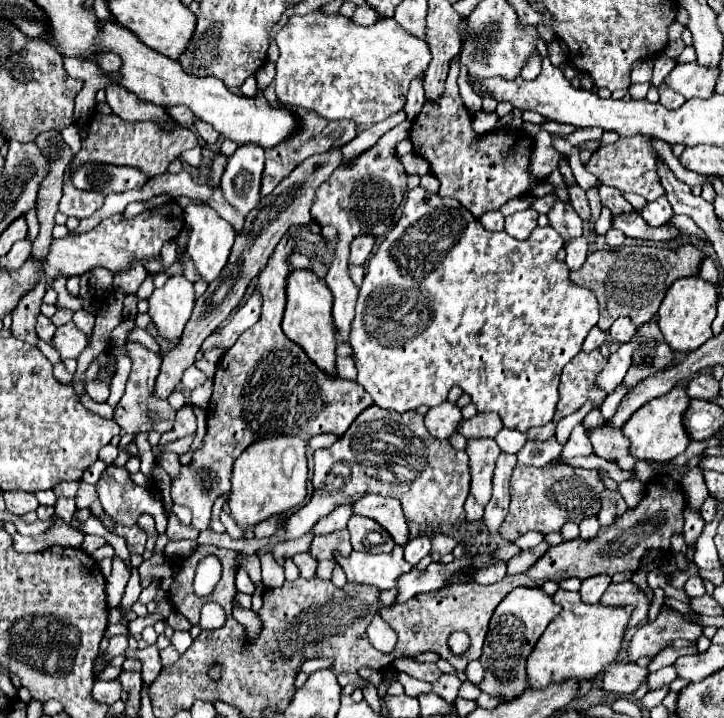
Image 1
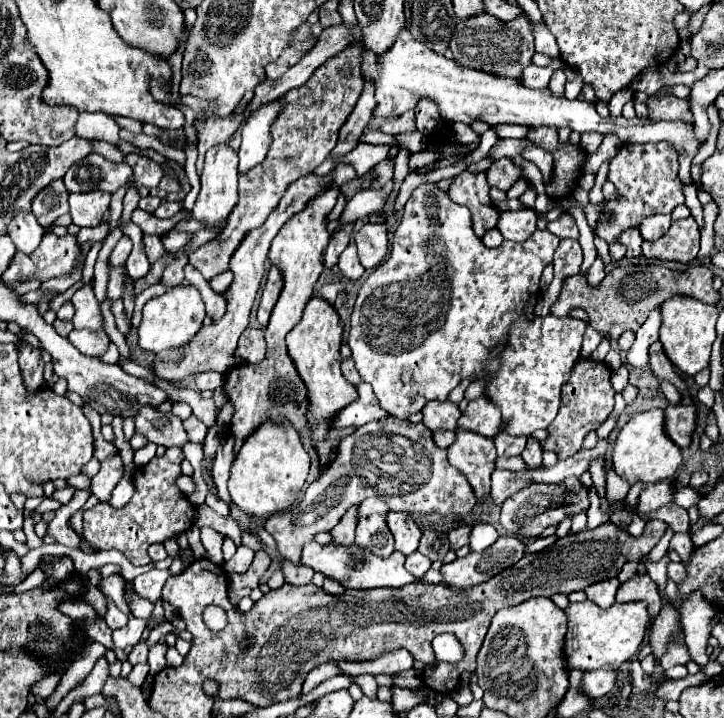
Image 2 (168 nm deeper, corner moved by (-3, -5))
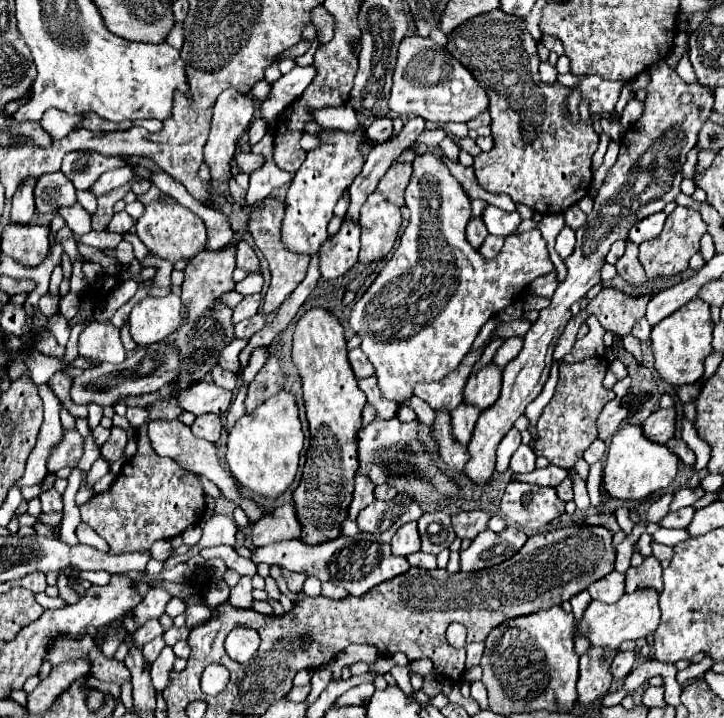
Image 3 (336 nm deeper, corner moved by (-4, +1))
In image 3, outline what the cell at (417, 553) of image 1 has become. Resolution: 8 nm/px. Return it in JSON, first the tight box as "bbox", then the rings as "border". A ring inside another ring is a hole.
{"bbox":[407,553,437,569],"border":[[[411,553],[407,557],[407,561],[411,563],[411,567],[421,567],[421,569],[435,569],[437,567],[437,561],[435,561],[435,555],[427,555],[427,553]]]}

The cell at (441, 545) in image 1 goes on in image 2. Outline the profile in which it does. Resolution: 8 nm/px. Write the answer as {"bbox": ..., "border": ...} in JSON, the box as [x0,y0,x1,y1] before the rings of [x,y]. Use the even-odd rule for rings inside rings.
{"bbox":[448,525,472,549],"border":[[[460,525],[456,529],[452,529],[448,533],[448,539],[450,539],[450,547],[452,549],[460,549],[462,545],[468,545],[468,535],[470,535],[472,527],[470,525]]]}

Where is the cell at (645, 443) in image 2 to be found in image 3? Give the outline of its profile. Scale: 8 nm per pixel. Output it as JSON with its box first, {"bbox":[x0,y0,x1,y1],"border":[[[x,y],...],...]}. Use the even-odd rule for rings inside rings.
{"bbox":[605,423,679,499],"border":[[[625,423],[619,427],[619,431],[613,435],[609,449],[607,449],[607,461],[605,461],[605,491],[611,497],[617,499],[643,499],[649,493],[667,487],[675,475],[677,475],[679,459],[677,455],[661,443],[655,443],[643,435],[641,425],[637,423]]]}

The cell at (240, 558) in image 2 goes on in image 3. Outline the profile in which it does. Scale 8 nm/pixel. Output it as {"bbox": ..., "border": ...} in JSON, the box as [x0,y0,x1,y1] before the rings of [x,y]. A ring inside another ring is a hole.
{"bbox":[229,575,253,607],"border":[[[243,575],[239,579],[239,583],[231,589],[231,595],[229,595],[229,601],[233,603],[233,607],[251,607],[251,591],[253,591],[253,585],[251,585],[251,577],[249,575]]]}

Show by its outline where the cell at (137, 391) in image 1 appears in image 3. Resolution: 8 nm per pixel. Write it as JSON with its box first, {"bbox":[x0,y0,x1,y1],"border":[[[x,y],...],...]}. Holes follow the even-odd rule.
{"bbox":[147,419,263,523],"border":[[[169,419],[149,421],[147,433],[149,433],[149,439],[151,439],[153,449],[155,449],[159,455],[163,455],[163,457],[173,457],[173,459],[175,459],[181,467],[185,467],[187,471],[193,471],[193,473],[197,473],[197,475],[205,475],[209,481],[213,481],[213,483],[221,489],[221,493],[223,493],[227,499],[235,501],[235,503],[247,513],[247,517],[251,519],[251,523],[255,523],[255,521],[259,521],[259,517],[263,517],[263,511],[259,509],[257,503],[253,503],[251,499],[243,499],[243,497],[241,497],[241,493],[237,491],[235,479],[227,473],[227,469],[221,467],[221,463],[219,463],[219,459],[217,459],[217,453],[215,453],[215,445],[213,445],[211,441],[207,441],[207,439],[197,439],[197,437],[191,433],[191,429],[189,429],[187,425],[183,425],[179,419],[171,419],[171,421],[169,421]]]}

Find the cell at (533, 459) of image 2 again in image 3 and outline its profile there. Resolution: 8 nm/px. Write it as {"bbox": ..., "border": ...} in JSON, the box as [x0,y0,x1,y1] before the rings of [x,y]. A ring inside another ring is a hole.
{"bbox":[511,445,535,473],"border":[[[521,445],[515,453],[513,453],[513,457],[511,457],[511,471],[513,473],[529,473],[531,469],[535,469],[535,453],[533,453],[533,449],[529,447],[529,445]]]}

